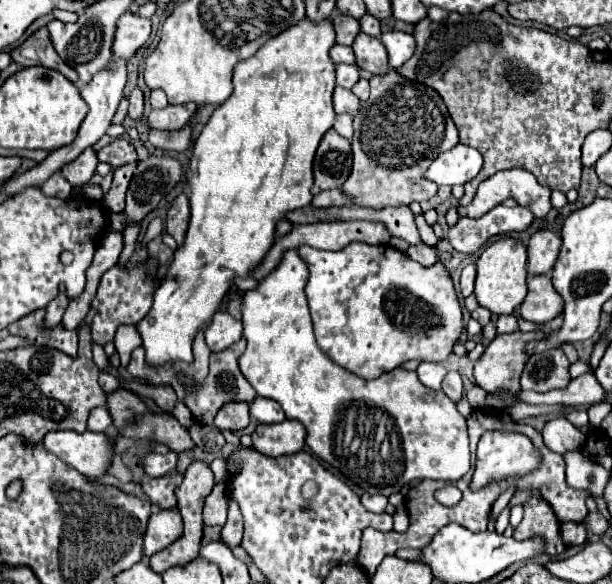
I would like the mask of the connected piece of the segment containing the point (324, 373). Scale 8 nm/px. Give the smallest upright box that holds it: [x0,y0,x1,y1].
[240,250,470,496]

